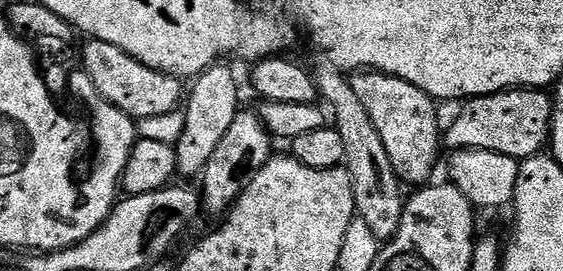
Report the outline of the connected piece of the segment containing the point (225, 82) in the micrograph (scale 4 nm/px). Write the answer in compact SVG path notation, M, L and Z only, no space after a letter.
M219 62L209 68L189 85L188 99L184 104L186 121L184 122L184 134L180 134L177 142L178 171L177 175L197 177L208 166L208 158L220 146L224 134L232 127L236 114L240 111L238 104L238 80L230 68L225 68L225 63Z

